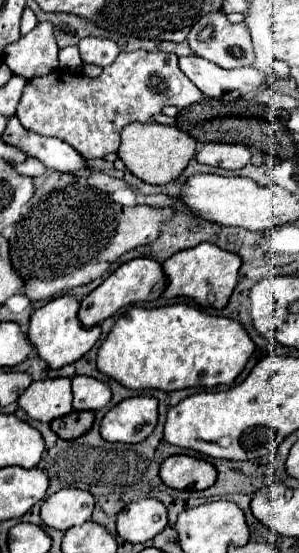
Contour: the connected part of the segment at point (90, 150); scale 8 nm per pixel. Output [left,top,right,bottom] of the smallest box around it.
[17,50,203,160]

